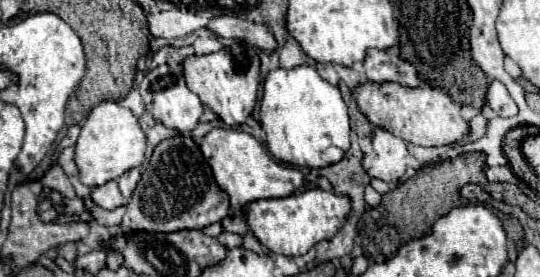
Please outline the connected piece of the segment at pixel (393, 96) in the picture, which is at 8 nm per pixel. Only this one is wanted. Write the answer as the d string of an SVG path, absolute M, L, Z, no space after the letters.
M362 83L354 93L360 111L370 119L372 125L390 131L404 141L422 147L444 147L460 143L470 133L470 125L460 115L460 105L450 99L442 89L416 87L406 89L398 83Z

